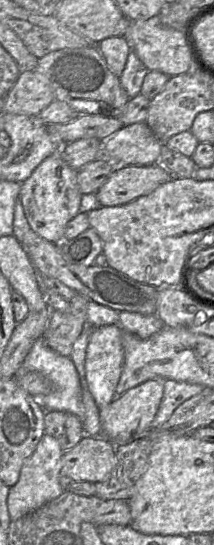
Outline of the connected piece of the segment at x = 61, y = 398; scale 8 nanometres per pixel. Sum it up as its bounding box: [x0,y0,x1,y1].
[20,321,93,424]

